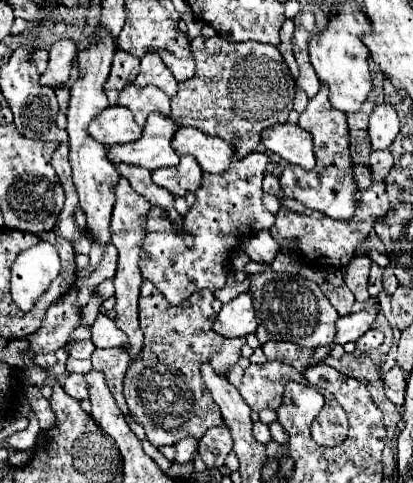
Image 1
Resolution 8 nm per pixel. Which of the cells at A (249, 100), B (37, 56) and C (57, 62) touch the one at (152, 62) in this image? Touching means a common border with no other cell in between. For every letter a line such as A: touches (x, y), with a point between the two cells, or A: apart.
A: touches (177, 90)
B: apart
C: apart

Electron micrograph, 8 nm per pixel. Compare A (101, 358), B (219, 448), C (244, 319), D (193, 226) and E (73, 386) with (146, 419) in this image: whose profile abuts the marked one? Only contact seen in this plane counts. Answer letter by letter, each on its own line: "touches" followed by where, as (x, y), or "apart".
A: touches (122, 388)
B: touches (209, 428)
C: touches (220, 334)
D: touches (166, 298)
E: apart

